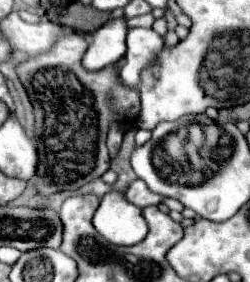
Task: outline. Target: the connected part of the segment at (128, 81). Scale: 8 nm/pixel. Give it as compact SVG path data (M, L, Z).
M129 29L125 65L121 67L121 81L129 87L139 87L141 69L155 61L163 49L163 37L153 29Z

